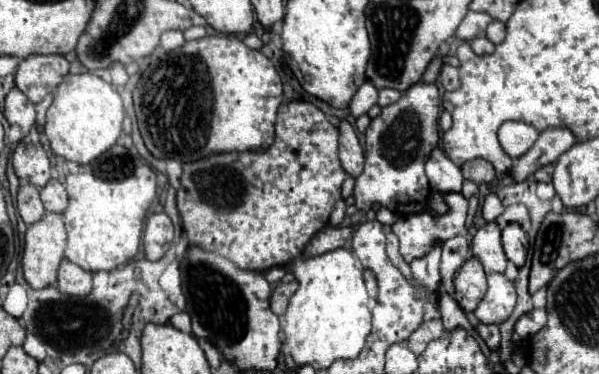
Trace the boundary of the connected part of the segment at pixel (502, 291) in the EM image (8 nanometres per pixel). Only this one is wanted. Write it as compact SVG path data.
M488 274L488 292L474 310L482 324L502 324L516 306L514 284L504 274Z

